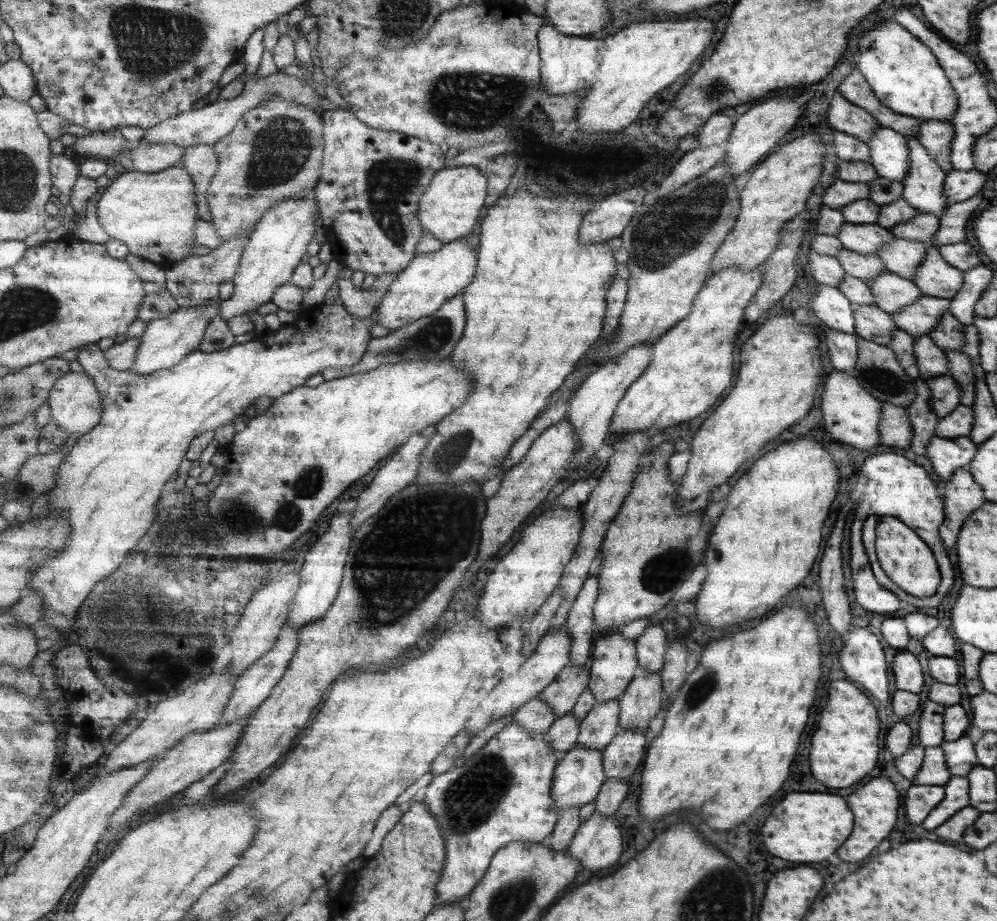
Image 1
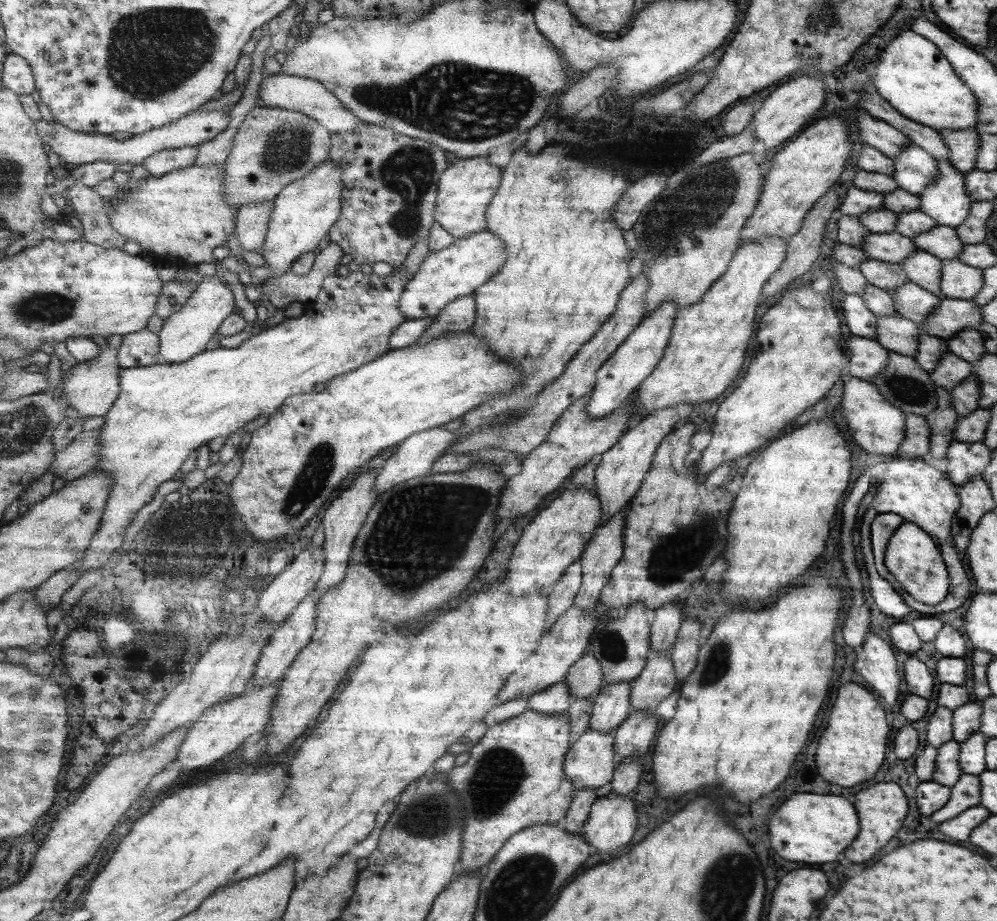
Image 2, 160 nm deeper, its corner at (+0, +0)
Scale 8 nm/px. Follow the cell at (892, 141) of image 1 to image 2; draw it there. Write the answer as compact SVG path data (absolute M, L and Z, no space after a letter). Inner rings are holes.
M909 143L893 158L894 174L891 178L899 189L906 190L916 197L930 183L938 178L937 160L921 147Z

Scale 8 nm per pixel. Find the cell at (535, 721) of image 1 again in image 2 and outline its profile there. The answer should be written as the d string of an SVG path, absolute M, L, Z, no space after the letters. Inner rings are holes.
M562 680L555 685L548 686L547 689L540 690L527 697L528 708L535 712L546 715L558 715L565 713L573 698L567 683Z

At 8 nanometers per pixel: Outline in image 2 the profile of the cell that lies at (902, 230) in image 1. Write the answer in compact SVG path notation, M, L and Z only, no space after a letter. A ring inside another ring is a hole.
M937 224L931 230L922 232L911 240L919 251L927 251L941 260L958 258L964 247L964 244L957 238L954 228Z

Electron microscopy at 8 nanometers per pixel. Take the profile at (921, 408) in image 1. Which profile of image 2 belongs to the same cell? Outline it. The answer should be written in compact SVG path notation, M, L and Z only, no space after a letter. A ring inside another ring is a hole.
M936 387L937 408L925 416L930 428L928 459L936 463L943 463L945 452L954 441L952 432L956 429L958 418L951 404L950 392L941 387Z

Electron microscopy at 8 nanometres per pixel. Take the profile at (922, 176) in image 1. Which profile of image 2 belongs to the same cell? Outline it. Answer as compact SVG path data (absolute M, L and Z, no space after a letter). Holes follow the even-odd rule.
M937 160L939 176L921 192L919 210L937 225L955 228L967 218L972 200L965 188L964 175L947 160Z

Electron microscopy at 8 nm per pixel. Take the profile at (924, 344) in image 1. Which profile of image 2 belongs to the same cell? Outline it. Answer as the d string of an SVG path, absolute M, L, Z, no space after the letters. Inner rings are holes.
M948 350L941 353L937 366L928 373L937 387L952 390L972 372L970 363L957 358Z

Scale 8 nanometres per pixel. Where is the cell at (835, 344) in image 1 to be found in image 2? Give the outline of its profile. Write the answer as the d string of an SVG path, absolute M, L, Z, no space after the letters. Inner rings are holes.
M849 335L845 348L849 355L849 377L871 382L888 365L888 350L873 339Z

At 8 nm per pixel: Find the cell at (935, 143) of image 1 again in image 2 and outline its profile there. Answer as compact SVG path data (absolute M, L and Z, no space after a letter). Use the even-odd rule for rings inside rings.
M974 128L963 130L939 130L941 140L946 144L950 156L949 164L964 174L976 168L980 135Z

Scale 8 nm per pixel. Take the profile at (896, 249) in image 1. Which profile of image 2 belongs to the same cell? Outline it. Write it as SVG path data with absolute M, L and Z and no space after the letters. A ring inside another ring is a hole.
M915 251L904 261L899 262L905 274L908 275L908 281L916 283L917 286L931 291L940 300L946 296L940 291L941 265L940 258L929 254L927 251Z

